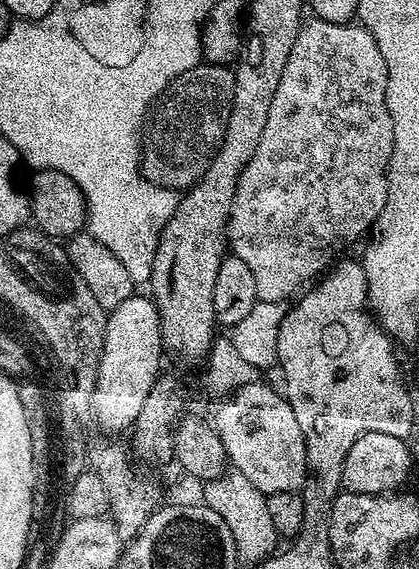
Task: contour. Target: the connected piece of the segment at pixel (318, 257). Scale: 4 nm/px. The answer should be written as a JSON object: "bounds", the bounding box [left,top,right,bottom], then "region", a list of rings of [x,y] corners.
{"bounds":[227,16,394,303],"region":[[[315,16],[309,19],[309,22],[307,19],[301,25],[298,36],[294,40],[294,48],[290,48],[290,60],[286,60],[286,68],[282,68],[282,80],[278,84],[278,92],[274,92],[274,101],[270,103],[270,116],[266,120],[266,128],[262,128],[262,140],[258,140],[258,152],[254,152],[250,164],[246,164],[238,180],[234,192],[232,218],[228,221],[227,245],[234,257],[249,266],[250,272],[254,275],[256,297],[261,303],[280,302],[288,297],[291,299],[301,287],[311,283],[317,276],[323,275],[333,265],[332,257],[343,246],[350,245],[363,230],[371,231],[377,225],[388,195],[388,165],[394,148],[394,124],[390,120],[390,112],[386,104],[386,84],[388,83],[386,60],[374,36],[370,36],[370,32],[363,26],[330,24]]]}

